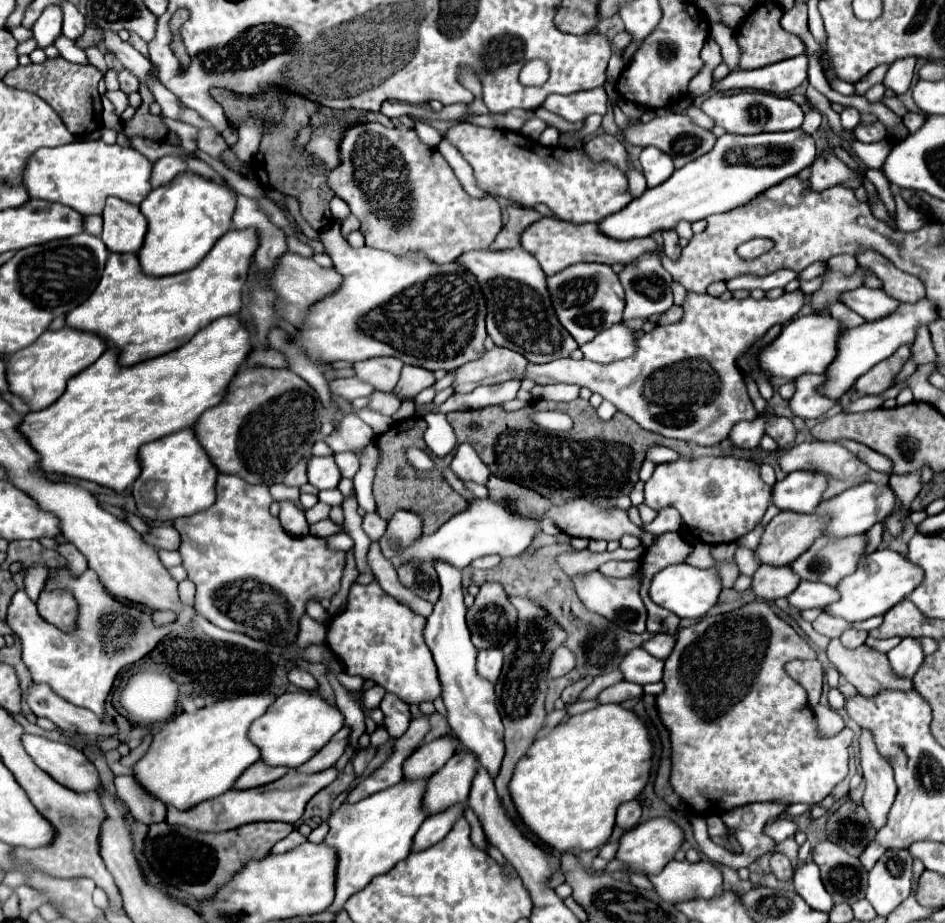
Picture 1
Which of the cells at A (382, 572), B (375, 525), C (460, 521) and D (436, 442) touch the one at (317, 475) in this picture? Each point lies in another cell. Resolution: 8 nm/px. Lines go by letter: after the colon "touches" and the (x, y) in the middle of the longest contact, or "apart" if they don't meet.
A: apart
B: apart
C: apart
D: apart

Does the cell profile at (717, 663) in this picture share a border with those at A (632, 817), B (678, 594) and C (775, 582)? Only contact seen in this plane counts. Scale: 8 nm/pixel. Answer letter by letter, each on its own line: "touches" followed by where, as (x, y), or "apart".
A: apart
B: touches (700, 618)
C: touches (764, 600)

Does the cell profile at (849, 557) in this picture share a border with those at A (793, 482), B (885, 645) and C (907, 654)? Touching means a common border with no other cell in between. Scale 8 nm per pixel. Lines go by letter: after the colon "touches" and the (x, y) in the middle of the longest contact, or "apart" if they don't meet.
A: apart
B: apart
C: apart

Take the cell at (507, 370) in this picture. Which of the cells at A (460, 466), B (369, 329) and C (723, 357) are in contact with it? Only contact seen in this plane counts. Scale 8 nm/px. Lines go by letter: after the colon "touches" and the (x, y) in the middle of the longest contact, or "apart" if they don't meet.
A: apart
B: touches (470, 361)
C: touches (525, 369)

